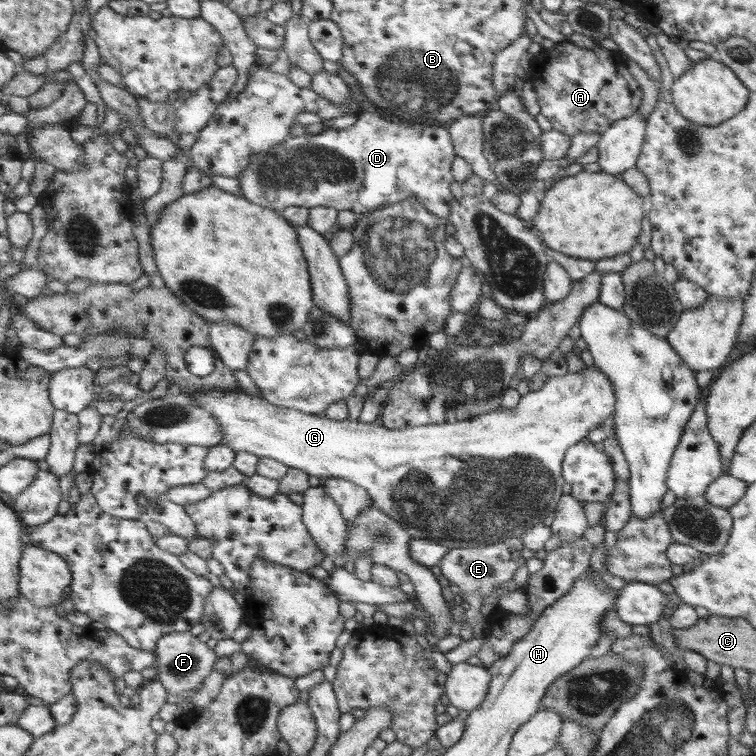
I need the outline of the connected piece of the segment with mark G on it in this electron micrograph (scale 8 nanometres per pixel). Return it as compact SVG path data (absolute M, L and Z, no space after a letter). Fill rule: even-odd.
M585 367L583 372L579 372L579 374L570 372L567 376L555 376L555 378L551 378L541 390L535 392L529 391L524 395L515 409L499 409L473 419L463 420L462 422L449 424L428 423L427 425L419 427L406 427L403 429L385 427L378 420L374 423L347 419L335 421L326 417L321 417L320 415L305 414L299 412L299 410L277 406L275 403L268 402L262 397L259 398L259 396L245 394L242 390L229 390L229 392L213 390L213 392L197 394L197 396L192 396L192 398L195 404L200 404L203 409L207 409L207 411L211 413L211 416L217 419L217 423L223 427L222 443L230 446L235 452L252 452L260 456L260 458L273 458L286 464L288 467L300 468L317 478L323 476L325 478L335 477L347 479L349 482L353 482L353 484L365 488L367 493L371 496L373 504L375 504L374 506L379 507L382 511L385 511L395 518L396 521L399 521L413 539L427 539L438 542L450 549L479 548L482 546L489 546L489 544L503 542L508 538L520 538L528 530L541 524L547 516L552 516L558 509L558 504L562 501L562 497L564 496L563 484L566 483L566 480L562 475L562 466L567 451L573 445L583 441L585 434L587 434L589 430L597 428L605 418L609 418L611 414L614 414L613 404L616 404L611 383L599 372L599 369L595 367Z

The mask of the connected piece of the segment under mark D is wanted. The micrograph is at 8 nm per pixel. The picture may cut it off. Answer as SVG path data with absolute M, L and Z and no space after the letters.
M363 111L357 115L358 119L354 125L344 129L323 129L321 133L298 135L296 137L289 137L287 140L275 144L275 149L267 151L265 154L257 154L251 158L251 164L243 173L243 178L239 178L242 196L250 199L251 202L259 203L259 206L265 206L278 212L283 212L288 206L304 206L313 208L317 206L333 207L337 210L352 210L361 214L373 212L379 208L383 209L385 206L391 206L398 202L403 202L406 198L415 198L422 202L427 210L430 210L435 216L439 218L450 219L452 214L452 202L454 202L453 192L451 192L451 184L456 181L453 166L457 152L454 148L454 140L451 136L449 126L441 126L439 124L423 124L423 123L401 123L397 119L388 117L386 114L378 112Z

